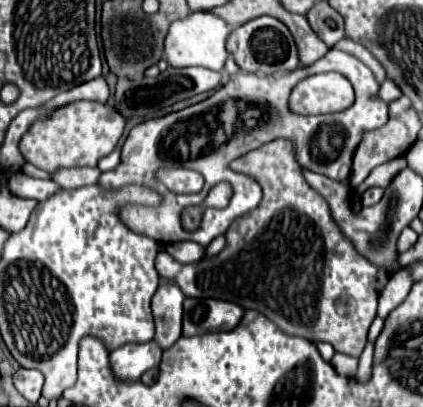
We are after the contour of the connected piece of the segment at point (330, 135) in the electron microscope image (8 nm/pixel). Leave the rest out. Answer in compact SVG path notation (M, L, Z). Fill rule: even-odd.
M330 49L314 65L298 67L296 71L290 71L282 77L272 77L272 75L258 77L254 73L236 73L230 77L230 81L226 85L216 89L214 95L210 95L208 99L204 99L196 105L190 105L182 111L168 113L168 115L156 117L156 119L146 119L146 121L134 125L122 145L120 165L114 171L102 173L98 179L98 185L104 187L106 191L120 189L124 185L144 185L160 195L162 201L156 207L124 205L120 209L118 217L124 225L128 225L130 231L148 235L164 245L174 243L174 241L194 241L194 243L206 247L212 239L216 239L218 235L224 235L236 217L246 215L248 211L258 207L258 203L262 199L260 183L254 181L252 177L246 177L242 173L228 169L228 163L232 159L246 155L248 151L252 151L256 147L262 147L268 141L288 139L290 143L294 143L296 161L302 169L326 175L340 183L348 183L351 176L352 155L354 155L356 145L360 143L362 133L378 129L388 120L388 104L376 99L378 89L380 89L380 85L376 83L372 71L356 57L352 57L344 51L338 51L338 49ZM322 71L338 71L354 85L354 91L356 91L354 105L346 111L332 113L332 115L302 117L302 115L290 113L288 97L290 97L292 87L298 81L306 79L308 75L322 73ZM228 101L238 101L240 105L232 107L232 111L224 111L224 105ZM244 107L246 107L246 111L244 111ZM252 107L256 109L254 113L252 113ZM228 117L232 117L232 119L236 117L236 121L228 123ZM160 167L186 167L186 169L198 171L204 175L204 181L206 181L204 189L194 195L172 193L162 183L158 183L154 179L154 175ZM222 181L228 181L232 185L230 205L226 209L208 207L204 211L200 229L194 233L184 231L180 225L182 209L186 205L200 205L206 199L208 191L216 183L222 183Z

